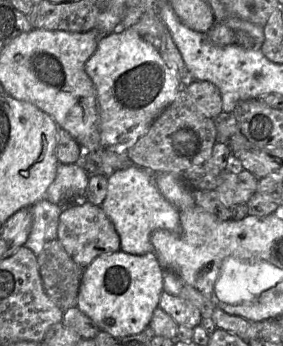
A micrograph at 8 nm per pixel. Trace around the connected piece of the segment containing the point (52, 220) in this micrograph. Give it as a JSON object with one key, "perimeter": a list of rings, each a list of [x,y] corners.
{"perimeter":[[[46,199],[31,207],[32,228],[24,244],[38,256],[46,243],[57,240],[59,217],[63,210],[60,205],[52,204]]]}

